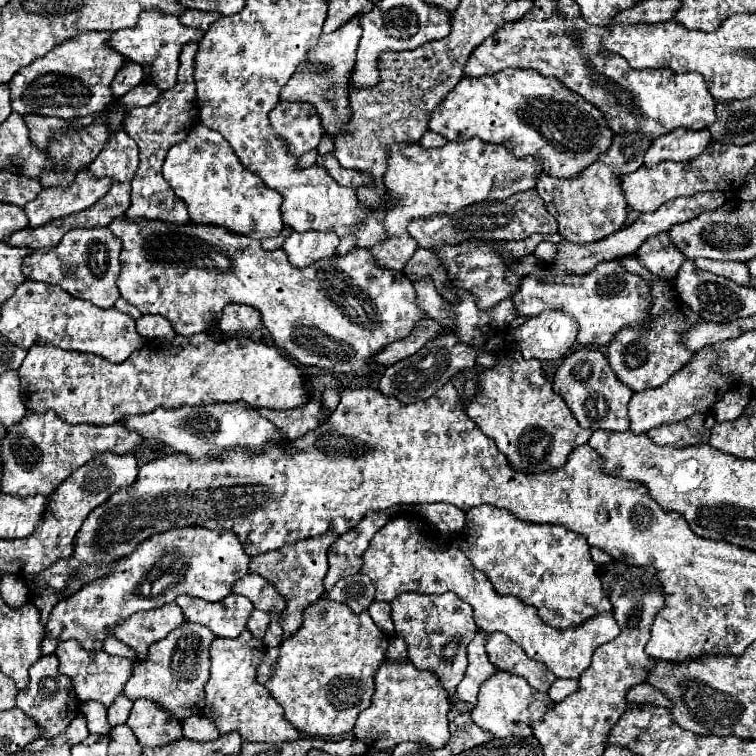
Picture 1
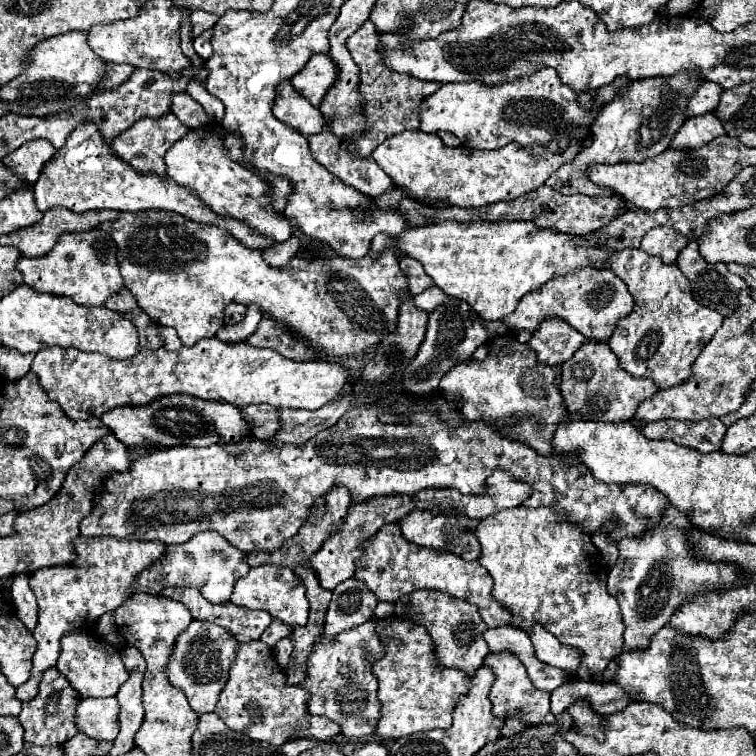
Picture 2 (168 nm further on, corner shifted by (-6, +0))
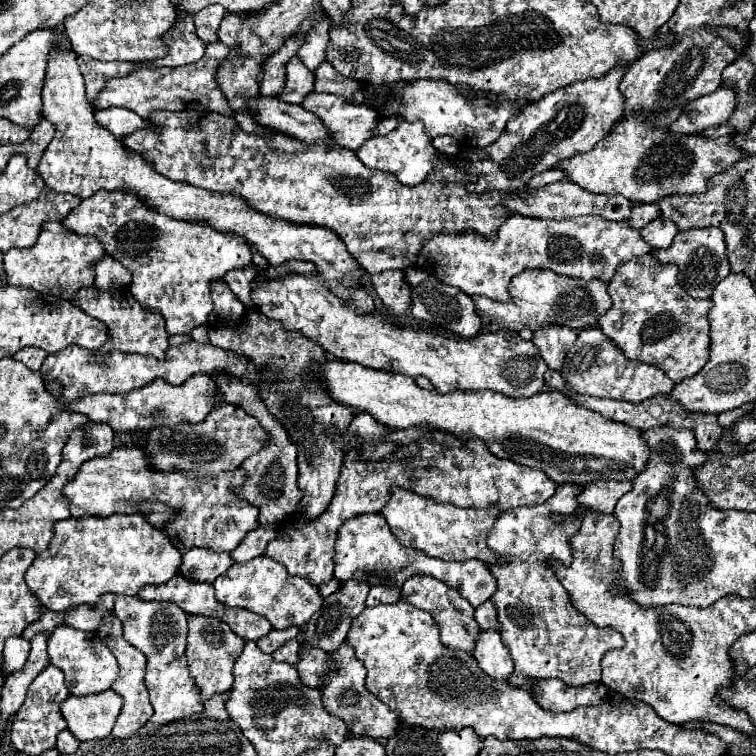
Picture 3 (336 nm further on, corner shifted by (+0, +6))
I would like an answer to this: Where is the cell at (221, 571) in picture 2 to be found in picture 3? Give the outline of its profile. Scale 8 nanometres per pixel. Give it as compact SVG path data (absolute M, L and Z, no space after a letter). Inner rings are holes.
M189 549L183 555L179 573L181 575L191 575L197 581L203 583L213 583L219 575L223 575L223 571L227 571L227 567L233 563L229 553L219 553L215 555L215 551L199 551L199 549Z

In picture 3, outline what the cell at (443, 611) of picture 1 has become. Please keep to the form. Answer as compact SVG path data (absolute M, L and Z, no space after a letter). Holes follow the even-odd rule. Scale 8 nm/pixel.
M411 575L401 587L401 599L409 601L415 607L429 611L433 615L433 619L437 621L437 625L441 629L441 641L447 647L461 649L467 653L473 651L475 637L481 633L481 627L477 625L477 621L473 617L475 609L471 607L471 603L465 597L461 597L461 593L457 589L451 589L449 585L445 585L443 581L439 581L431 575Z

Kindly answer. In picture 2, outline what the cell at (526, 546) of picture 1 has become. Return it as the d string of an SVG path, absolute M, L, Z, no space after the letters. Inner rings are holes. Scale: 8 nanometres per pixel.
M511 507L493 513L479 521L477 539L481 545L481 557L477 559L493 577L493 597L509 607L513 615L523 623L515 625L525 631L533 623L541 623L549 633L553 633L563 645L577 647L585 653L577 677L583 681L601 681L601 671L605 665L623 649L623 621L617 599L607 591L607 571L599 563L599 553L591 543L591 537L583 533L577 525L561 519L553 509L525 509Z

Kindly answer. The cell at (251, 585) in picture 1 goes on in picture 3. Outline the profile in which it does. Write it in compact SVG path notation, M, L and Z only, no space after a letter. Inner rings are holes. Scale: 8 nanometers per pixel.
M265 555L255 557L247 563L233 563L227 573L219 575L213 581L215 597L223 605L231 607L243 607L253 613L259 613L269 619L269 623L275 629L287 629L291 625L303 627L311 619L315 611L321 609L323 597L319 593L319 587L303 577L293 577L287 573L287 569L271 559L265 559Z

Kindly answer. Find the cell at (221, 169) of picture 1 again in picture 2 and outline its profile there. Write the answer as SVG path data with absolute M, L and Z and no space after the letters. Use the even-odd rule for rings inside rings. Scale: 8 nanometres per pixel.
M213 125L189 131L187 137L177 141L165 153L167 177L173 179L177 185L193 189L193 193L197 193L197 197L201 197L201 201L209 205L209 209L217 215L237 219L243 225L251 227L255 233L271 237L273 241L287 241L291 237L291 223L283 217L283 213L273 209L269 183L255 175L251 169L233 161L229 157L229 149L225 149L223 145L221 135L223 131L215 129Z

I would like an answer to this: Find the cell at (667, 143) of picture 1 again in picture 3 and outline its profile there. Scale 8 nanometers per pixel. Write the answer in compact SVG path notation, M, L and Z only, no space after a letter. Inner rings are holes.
M721 85L709 95L687 103L679 119L669 127L671 133L701 133L703 127L725 123L737 107L737 95L731 87Z

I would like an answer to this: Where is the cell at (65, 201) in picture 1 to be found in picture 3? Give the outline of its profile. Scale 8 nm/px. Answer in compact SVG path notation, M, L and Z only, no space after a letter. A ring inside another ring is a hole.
M69 49L51 51L47 63L47 77L43 85L43 117L47 117L55 127L55 137L49 143L37 173L43 177L45 185L57 193L71 193L81 199L91 197L99 189L107 191L131 191L145 201L147 207L155 207L175 219L195 219L211 223L219 231L235 233L259 251L271 267L277 267L287 261L309 261L315 265L317 273L327 281L345 281L351 279L359 287L369 289L365 271L345 249L345 243L335 235L335 231L317 225L297 225L285 219L275 219L263 215L261 211L247 205L247 201L235 193L207 191L191 187L183 181L171 181L159 175L141 155L131 153L123 143L113 137L109 131L103 131L95 123L93 107L87 103L83 75L77 65L77 55Z

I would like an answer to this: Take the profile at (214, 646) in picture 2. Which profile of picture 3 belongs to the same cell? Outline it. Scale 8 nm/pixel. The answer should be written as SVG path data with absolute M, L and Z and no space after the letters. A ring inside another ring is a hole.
M189 615L189 635L187 635L187 661L189 671L201 691L201 701L207 701L215 693L229 691L233 685L233 663L243 653L245 641L231 631L221 619L205 615Z

